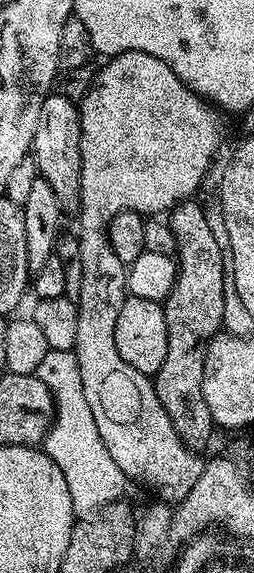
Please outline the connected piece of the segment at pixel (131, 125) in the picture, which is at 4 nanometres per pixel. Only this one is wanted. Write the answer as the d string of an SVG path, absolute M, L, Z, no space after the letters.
M131 49L127 53L113 54L107 61L110 62L103 69L97 70L79 108L82 194L81 208L76 213L76 240L80 247L82 278L76 298L78 318L73 351L80 363L80 383L84 383L84 396L88 399L88 407L92 407L96 431L100 431L100 439L104 439L104 447L108 447L108 455L112 455L116 467L124 471L127 482L134 484L135 481L138 485L154 489L153 496L157 500L177 503L188 495L188 491L192 491L192 487L196 487L204 461L182 442L181 435L172 427L172 419L168 419L168 411L164 411L156 395L153 380L147 374L136 371L136 367L128 367L128 363L120 359L120 351L116 351L116 319L128 296L127 266L110 247L110 221L124 211L166 215L183 201L191 200L222 145L222 121L217 117L219 114L215 106L191 91L175 75L172 67L168 67L168 63L144 51Z

